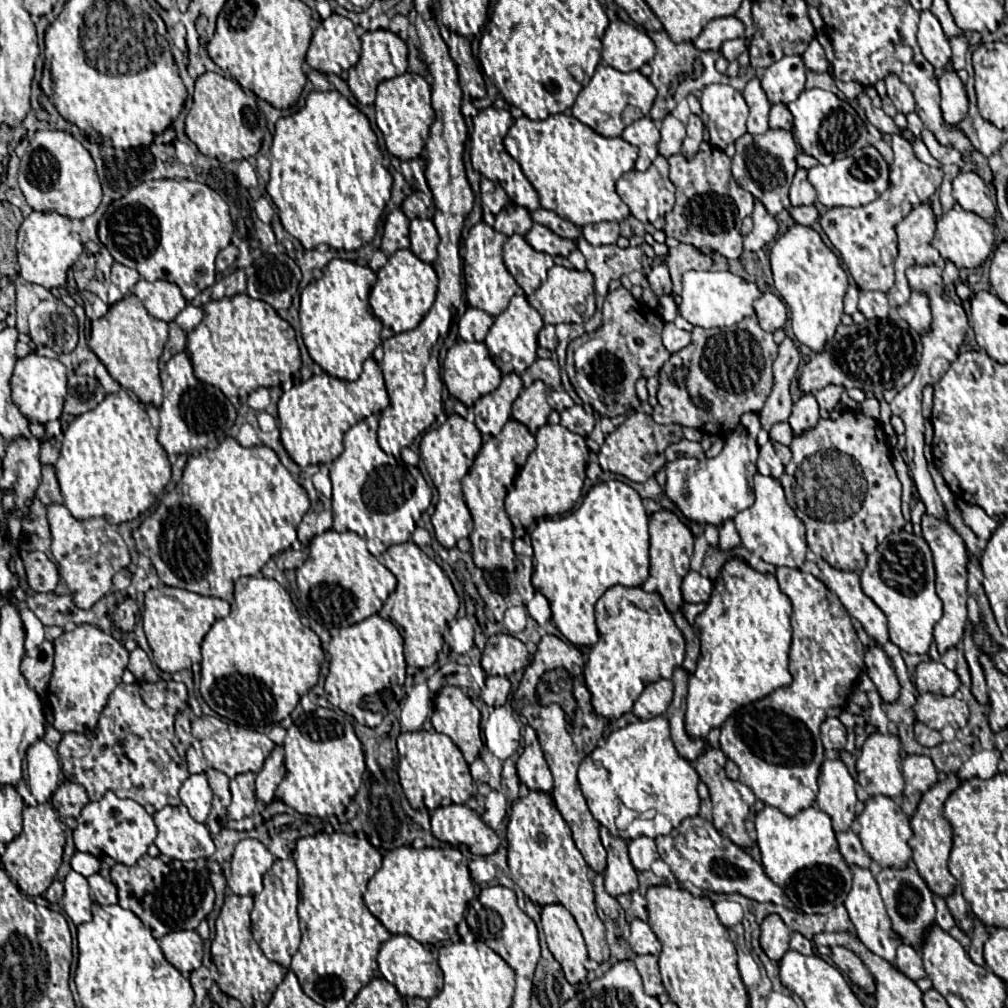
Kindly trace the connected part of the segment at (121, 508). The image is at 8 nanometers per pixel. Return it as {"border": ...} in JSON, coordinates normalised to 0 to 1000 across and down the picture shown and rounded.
{"border":[[[124,386],[106,392],[102,400],[98,400],[98,404],[72,416],[72,420],[64,428],[59,455],[55,459],[55,469],[64,493],[64,503],[74,515],[84,517],[102,513],[110,521],[120,521],[124,517],[136,515],[154,499],[164,481],[170,477],[170,461],[166,449],[156,439],[156,426],[150,424],[144,406]]]}

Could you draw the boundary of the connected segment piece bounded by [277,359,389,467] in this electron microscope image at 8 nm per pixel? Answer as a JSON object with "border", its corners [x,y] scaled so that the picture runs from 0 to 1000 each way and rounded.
{"border":[[[372,356],[360,360],[360,370],[354,378],[338,378],[324,370],[313,372],[307,378],[281,389],[277,396],[277,426],[279,439],[287,453],[297,461],[324,461],[340,449],[340,432],[354,418],[380,408],[386,402],[380,372]]]}

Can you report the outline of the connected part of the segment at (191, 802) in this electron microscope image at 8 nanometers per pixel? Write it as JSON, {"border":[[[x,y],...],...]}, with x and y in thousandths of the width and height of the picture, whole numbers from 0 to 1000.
{"border":[[[203,767],[188,769],[188,773],[178,783],[178,791],[180,791],[182,799],[188,803],[188,809],[195,816],[203,816],[205,814],[207,805],[209,805],[211,785],[209,785],[209,781],[205,777]]]}

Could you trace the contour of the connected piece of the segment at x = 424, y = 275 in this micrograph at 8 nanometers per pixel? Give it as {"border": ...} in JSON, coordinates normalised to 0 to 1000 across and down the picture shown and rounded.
{"border":[[[398,247],[386,255],[386,259],[376,267],[374,281],[368,287],[366,301],[370,311],[378,316],[378,320],[392,330],[412,326],[418,316],[428,307],[434,293],[434,273],[426,261],[414,257],[406,247]]]}

